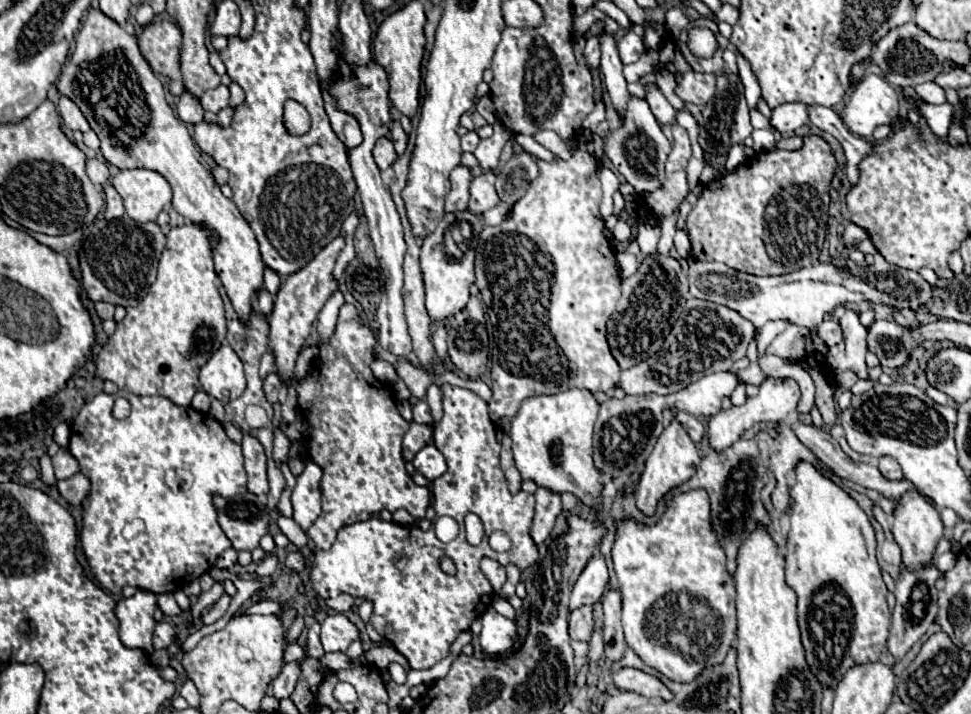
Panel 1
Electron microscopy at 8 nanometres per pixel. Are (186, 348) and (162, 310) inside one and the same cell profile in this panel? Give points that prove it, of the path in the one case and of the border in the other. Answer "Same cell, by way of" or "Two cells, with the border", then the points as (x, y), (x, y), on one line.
Same cell, by way of (172, 327)

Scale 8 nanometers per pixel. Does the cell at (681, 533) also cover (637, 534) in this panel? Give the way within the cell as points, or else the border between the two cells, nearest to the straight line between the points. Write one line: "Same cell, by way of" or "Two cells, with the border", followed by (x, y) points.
Same cell, by way of (661, 537)

